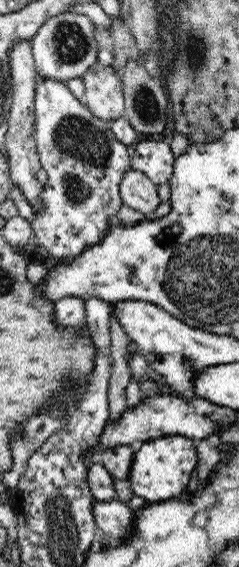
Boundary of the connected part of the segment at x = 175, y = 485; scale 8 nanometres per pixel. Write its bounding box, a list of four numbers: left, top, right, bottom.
[127,435,197,502]

